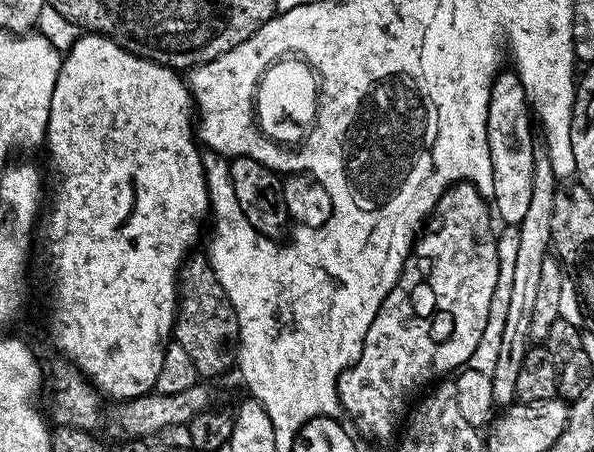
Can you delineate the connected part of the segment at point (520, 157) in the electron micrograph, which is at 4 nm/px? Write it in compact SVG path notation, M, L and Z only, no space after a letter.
M499 72L494 78L490 88L490 102L488 103L488 119L486 120L486 138L490 148L490 158L492 159L492 209L502 220L503 226L518 226L524 219L524 214L528 212L528 203L532 199L532 175L534 174L534 151L536 142L530 134L530 117L532 121L532 106L526 99L526 88L522 85L522 80L518 78L517 72Z

